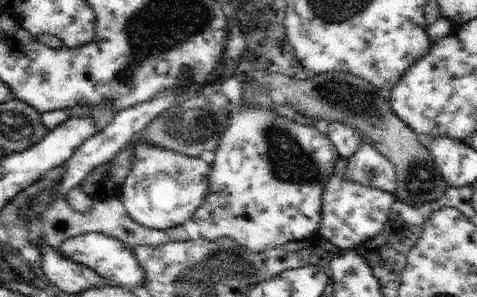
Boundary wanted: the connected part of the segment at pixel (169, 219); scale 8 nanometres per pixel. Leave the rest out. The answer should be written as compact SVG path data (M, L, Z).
M137 139L139 141L131 148L136 153L133 165L118 192L120 202L129 215L146 228L164 231L174 226L184 226L184 222L192 219L196 210L205 203L211 191L211 164L201 157L191 157Z

